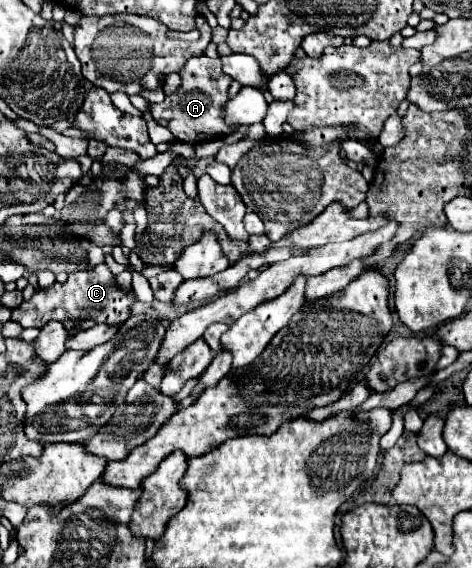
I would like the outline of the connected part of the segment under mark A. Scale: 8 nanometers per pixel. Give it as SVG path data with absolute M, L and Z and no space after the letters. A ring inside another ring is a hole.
M193 56L183 66L181 86L169 94L161 104L149 104L149 114L157 124L163 124L175 140L187 142L187 144L201 144L211 138L219 138L229 134L231 130L223 122L223 106L227 102L227 90L231 84L231 78L221 72L221 60L219 58L207 58L207 56Z

